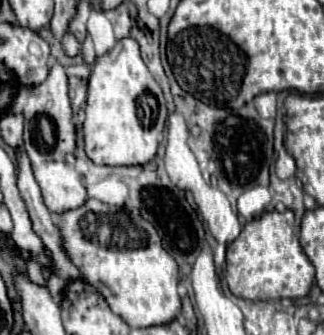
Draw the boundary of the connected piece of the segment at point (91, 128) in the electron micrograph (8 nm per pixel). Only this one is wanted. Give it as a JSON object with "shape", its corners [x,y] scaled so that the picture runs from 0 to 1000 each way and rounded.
{"shape":[[[370,116],[346,152],[296,176],[259,331],[259,439],[296,493],[444,493],[475,475],[519,325],[500,266],[444,194],[414,116]]]}

